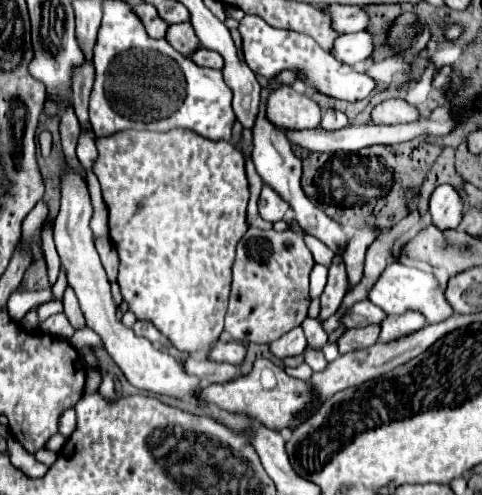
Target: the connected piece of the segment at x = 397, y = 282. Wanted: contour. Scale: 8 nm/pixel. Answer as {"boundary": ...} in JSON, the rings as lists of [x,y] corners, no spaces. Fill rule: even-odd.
{"boundary":[[[392,262],[386,266],[386,270],[380,274],[378,282],[374,284],[374,288],[370,290],[368,296],[376,306],[380,306],[386,314],[404,314],[404,312],[420,312],[428,324],[436,324],[442,320],[448,320],[448,316],[452,316],[452,306],[448,304],[446,296],[444,296],[444,288],[438,282],[438,278],[432,272],[424,272],[418,268],[408,268],[404,264]]]}

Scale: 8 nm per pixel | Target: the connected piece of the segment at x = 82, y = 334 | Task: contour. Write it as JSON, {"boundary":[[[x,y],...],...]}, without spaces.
{"boundary":[[[85,327],[80,330],[76,330],[72,338],[70,339],[70,344],[76,349],[82,349],[84,347],[98,347],[101,343],[99,335],[95,333],[89,327]]]}

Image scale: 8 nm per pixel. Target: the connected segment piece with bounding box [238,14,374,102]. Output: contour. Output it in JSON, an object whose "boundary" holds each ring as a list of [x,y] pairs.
{"boundary":[[[246,14],[240,20],[238,30],[242,34],[242,50],[244,50],[246,62],[256,74],[262,74],[266,78],[274,78],[278,72],[282,72],[286,68],[298,70],[302,74],[304,84],[318,88],[322,94],[328,94],[328,96],[340,98],[340,100],[348,100],[348,102],[356,102],[356,100],[366,98],[374,88],[372,78],[366,76],[364,72],[340,74],[342,64],[336,58],[332,58],[330,54],[326,54],[326,50],[322,50],[310,36],[292,32],[292,30],[272,28],[270,24],[260,20],[260,16],[252,16],[252,14]]]}

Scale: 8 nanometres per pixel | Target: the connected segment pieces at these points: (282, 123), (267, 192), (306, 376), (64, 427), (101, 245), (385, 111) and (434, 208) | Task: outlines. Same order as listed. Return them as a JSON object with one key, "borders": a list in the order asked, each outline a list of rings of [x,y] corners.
{"borders":[[[[280,86],[270,94],[266,114],[278,128],[306,130],[320,124],[320,106],[290,86]]],[[[268,186],[262,188],[258,206],[260,206],[260,216],[264,216],[264,220],[268,220],[268,222],[282,220],[284,214],[286,214],[286,210],[290,208],[288,204],[284,204],[284,198],[280,198],[276,194],[276,190],[268,188]]],[[[303,363],[296,368],[286,368],[286,372],[288,372],[290,376],[294,376],[294,378],[298,378],[306,382],[309,382],[313,375],[312,369],[306,363]]],[[[74,408],[66,410],[64,414],[60,417],[58,429],[59,432],[65,437],[68,438],[76,428],[76,413]]],[[[96,238],[96,250],[98,250],[100,260],[102,260],[102,266],[104,266],[106,274],[108,274],[108,280],[110,282],[116,282],[120,260],[118,260],[118,254],[116,254],[112,242],[108,238]]],[[[390,98],[378,104],[372,110],[372,122],[374,124],[406,124],[412,120],[418,120],[420,112],[416,106],[408,104],[402,98]]],[[[450,184],[438,186],[430,198],[430,214],[432,222],[440,230],[456,228],[462,222],[464,214],[464,202],[460,198],[460,192]]]]}

